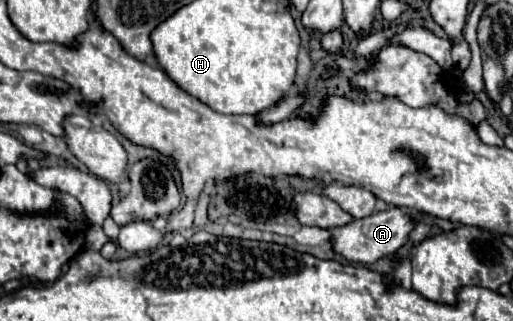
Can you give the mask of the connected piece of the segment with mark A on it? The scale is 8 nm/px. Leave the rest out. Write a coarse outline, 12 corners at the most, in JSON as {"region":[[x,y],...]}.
{"region":[[400,207],[330,229],[336,253],[370,265],[416,227]]}

